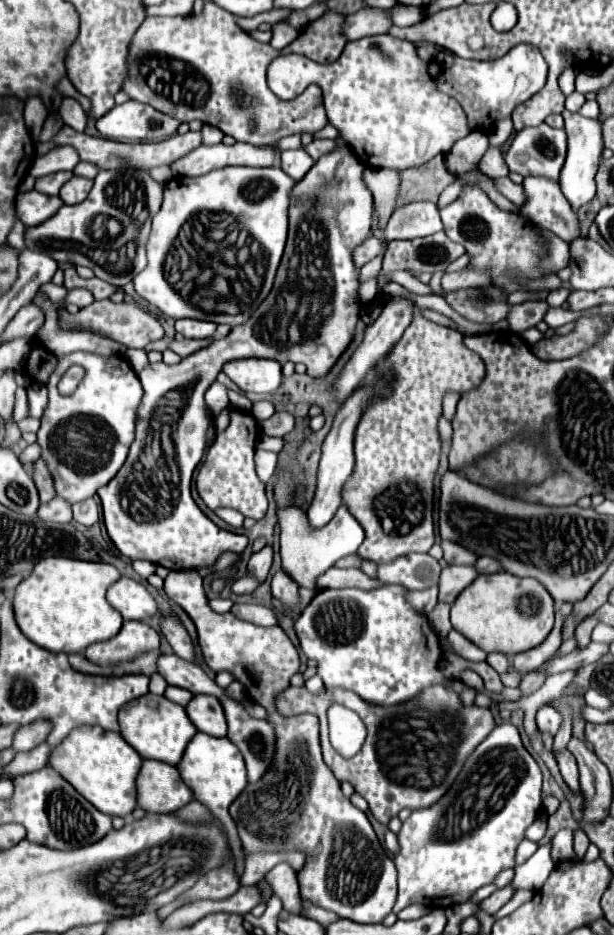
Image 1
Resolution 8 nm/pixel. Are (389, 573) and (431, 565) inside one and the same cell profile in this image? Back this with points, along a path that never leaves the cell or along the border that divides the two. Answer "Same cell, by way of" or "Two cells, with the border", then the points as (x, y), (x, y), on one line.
Same cell, by way of (405, 565)

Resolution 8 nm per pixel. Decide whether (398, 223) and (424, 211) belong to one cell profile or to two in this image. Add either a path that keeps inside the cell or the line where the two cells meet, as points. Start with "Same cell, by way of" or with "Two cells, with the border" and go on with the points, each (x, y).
Same cell, by way of (409, 212)

